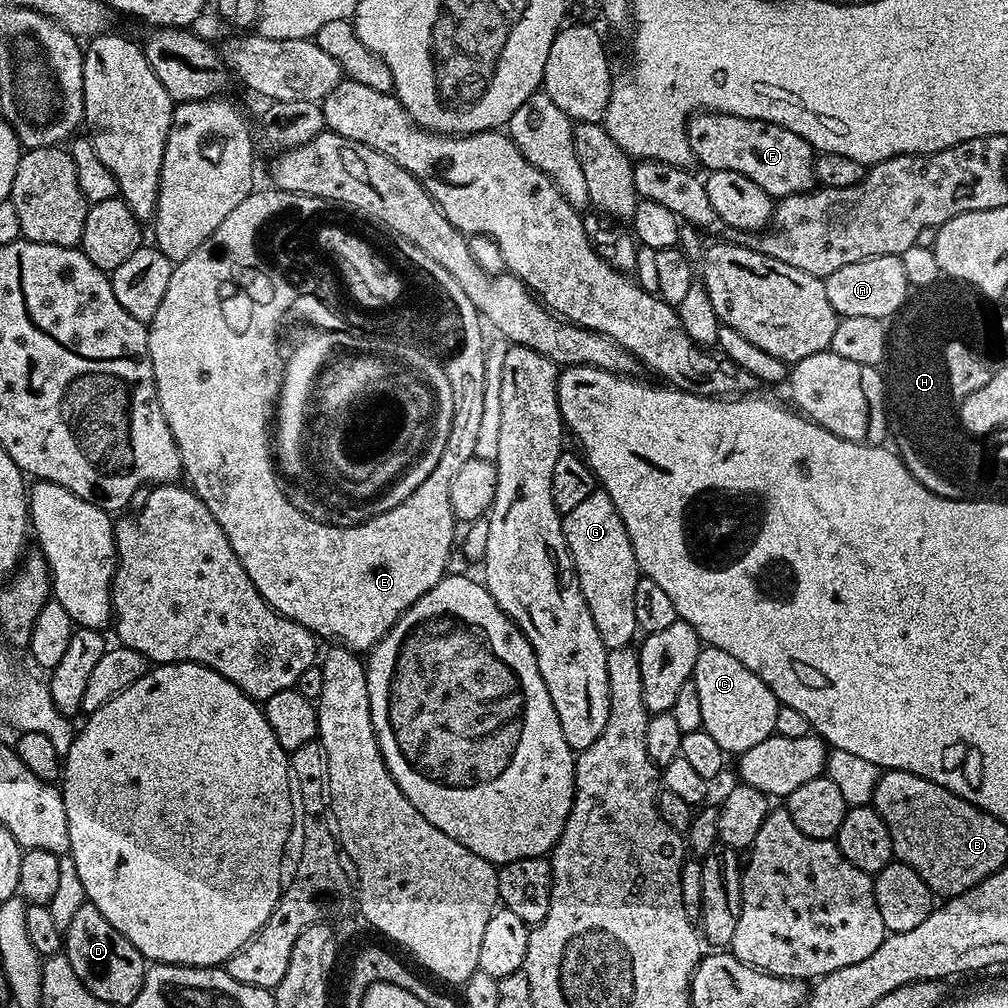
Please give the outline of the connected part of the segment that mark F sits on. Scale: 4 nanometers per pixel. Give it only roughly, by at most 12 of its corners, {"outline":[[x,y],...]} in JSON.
{"outline":[[721,112],[686,125],[704,170],[734,170],[773,198],[810,192],[806,138]]}

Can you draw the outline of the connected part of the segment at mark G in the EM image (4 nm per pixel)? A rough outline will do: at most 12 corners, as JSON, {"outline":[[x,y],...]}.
{"outline":[[610,494],[563,513],[590,618],[610,650],[638,636],[642,573]]}

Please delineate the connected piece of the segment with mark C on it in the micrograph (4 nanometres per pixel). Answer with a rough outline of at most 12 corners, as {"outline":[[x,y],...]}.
{"outline":[[701,647],[690,682],[725,754],[775,733],[776,696],[726,650]]}

